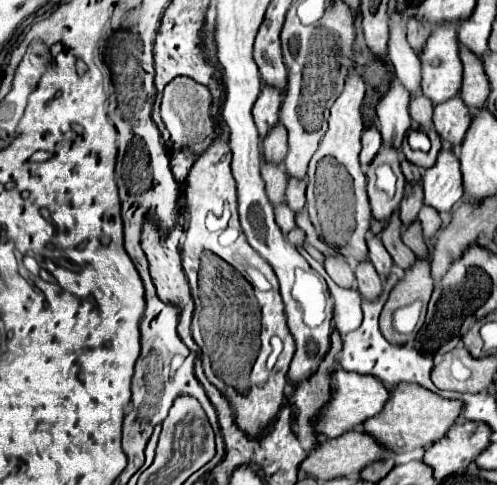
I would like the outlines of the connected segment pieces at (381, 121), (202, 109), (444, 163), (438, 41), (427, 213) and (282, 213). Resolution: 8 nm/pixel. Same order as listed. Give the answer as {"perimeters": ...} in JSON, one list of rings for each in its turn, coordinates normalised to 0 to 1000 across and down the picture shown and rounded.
{"perimeters":[[[[789,159],[777,196],[757,216],[757,254],[765,262],[773,299],[793,303],[809,299],[809,287],[825,266],[825,237],[821,237],[825,204],[829,200],[809,179],[809,171],[801,171],[801,163]]],[[[354,159],[346,171],[334,175],[326,216],[322,216],[322,237],[326,237],[334,266],[342,270],[350,303],[390,307],[390,311],[414,303],[414,295],[419,295],[414,287],[431,282],[431,249],[423,237],[423,221],[427,221],[423,188],[410,175],[394,171],[390,163]]],[[[889,307],[873,344],[853,348],[853,419],[885,439],[901,439],[918,414],[930,410],[930,357],[922,324],[909,307]]],[[[881,47],[869,60],[869,72],[861,76],[845,126],[849,126],[849,192],[869,204],[869,212],[889,212],[913,196],[922,196],[930,175],[930,130],[922,113],[922,60],[918,47]]],[[[849,427],[845,443],[841,443],[841,456],[845,456],[849,468],[853,468],[853,489],[857,489],[857,493],[869,493],[873,480],[881,480],[881,468],[889,468],[885,443],[881,443],[873,431],[861,431],[861,427]]],[[[567,414],[567,427],[555,427],[555,460],[563,464],[571,485],[579,485],[579,476],[588,476],[596,468],[596,460],[592,460],[592,435],[584,435],[575,414]]]]}

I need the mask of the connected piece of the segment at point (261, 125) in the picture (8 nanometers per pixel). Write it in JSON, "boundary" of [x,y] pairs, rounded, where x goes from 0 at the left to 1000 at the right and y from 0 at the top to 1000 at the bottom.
{"boundary":[[[527,179],[519,208],[511,212],[507,237],[511,237],[511,254],[523,270],[523,282],[535,282],[539,270],[559,254],[559,229],[567,216],[567,188],[559,188],[555,179]]]}

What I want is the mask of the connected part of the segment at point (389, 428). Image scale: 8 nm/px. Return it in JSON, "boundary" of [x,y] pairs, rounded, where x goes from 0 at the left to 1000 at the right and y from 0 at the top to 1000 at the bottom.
{"boundary":[[[805,790],[785,806],[777,839],[761,856],[736,864],[732,893],[748,897],[753,909],[761,909],[777,930],[789,934],[829,930],[837,922],[857,922],[893,901],[901,885],[913,876],[913,868],[926,860],[926,847],[930,847],[926,827],[893,823],[845,794]]]}

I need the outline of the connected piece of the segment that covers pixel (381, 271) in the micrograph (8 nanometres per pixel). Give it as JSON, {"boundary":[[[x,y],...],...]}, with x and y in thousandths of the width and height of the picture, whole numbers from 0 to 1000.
{"boundary":[[[740,485],[736,505],[740,505],[740,534],[744,534],[748,546],[757,551],[761,567],[765,567],[769,575],[777,575],[777,567],[785,563],[785,555],[789,555],[789,546],[793,546],[785,522],[777,518],[777,509],[769,505],[769,497],[765,497],[761,485]]]}

